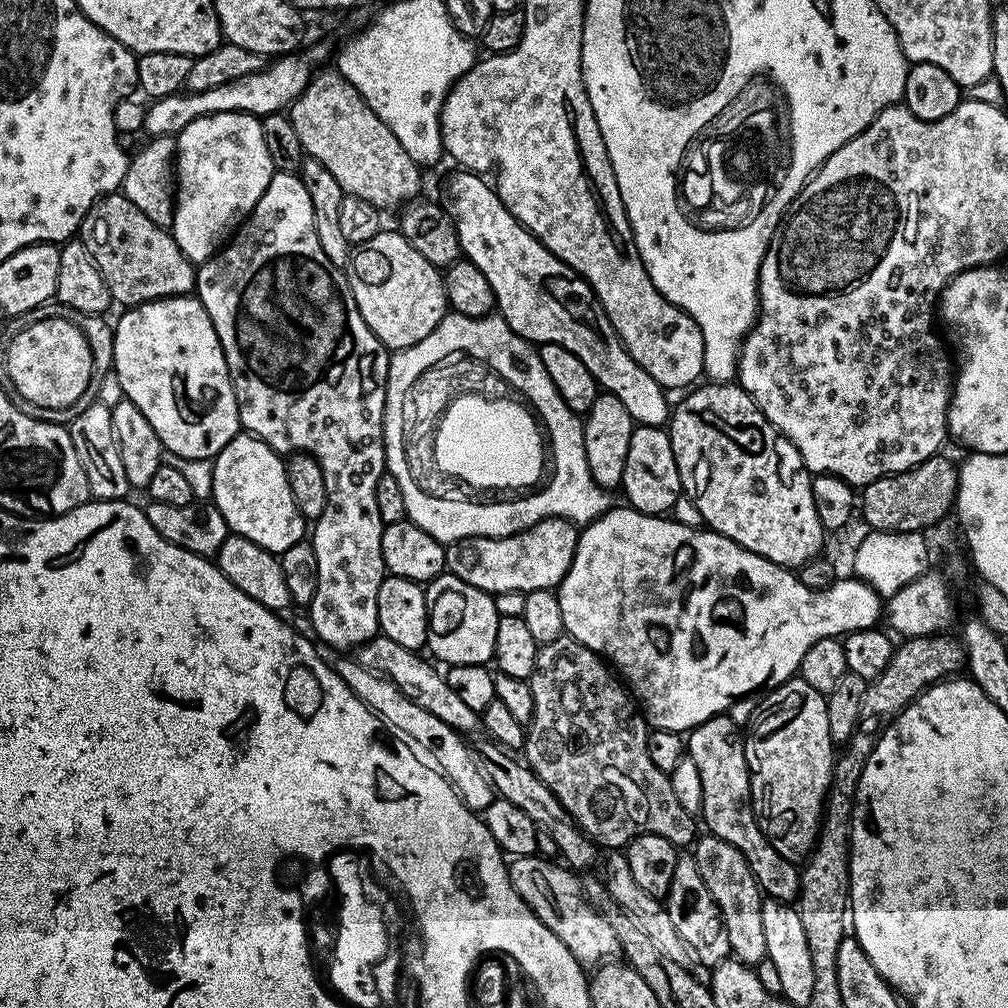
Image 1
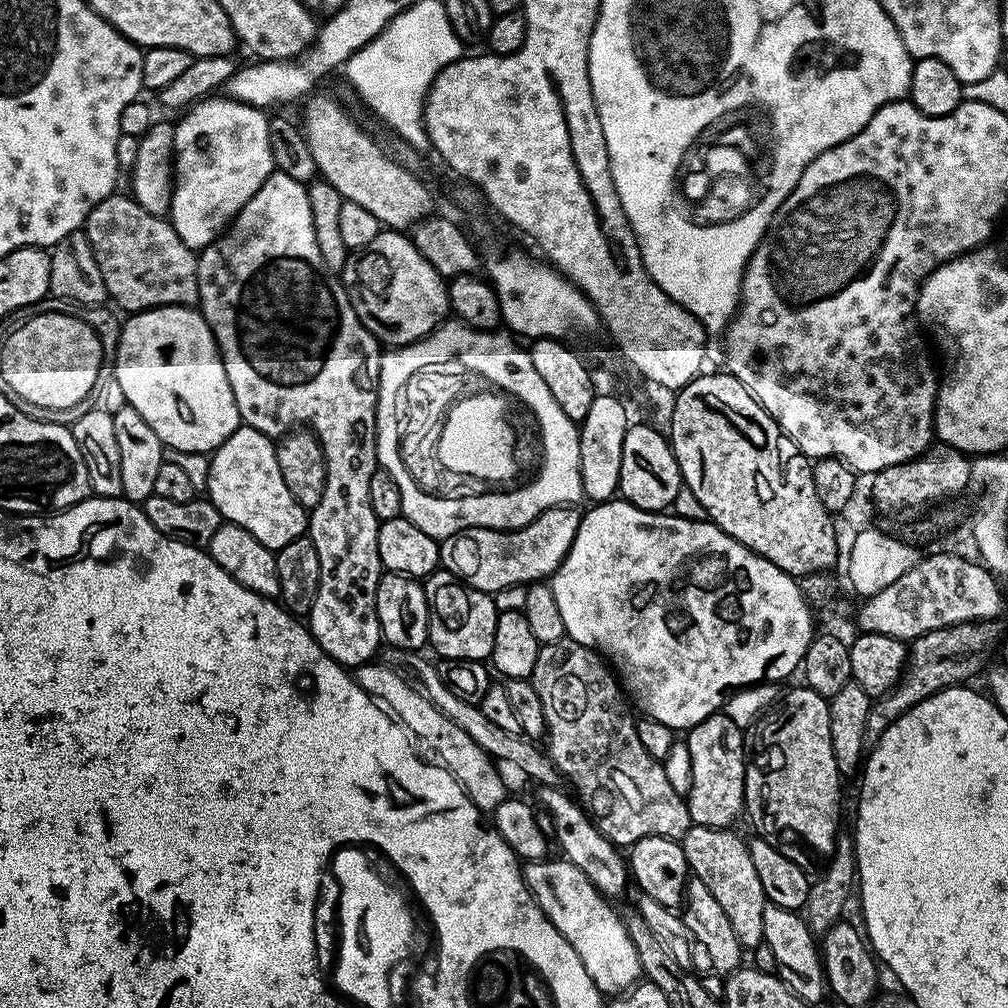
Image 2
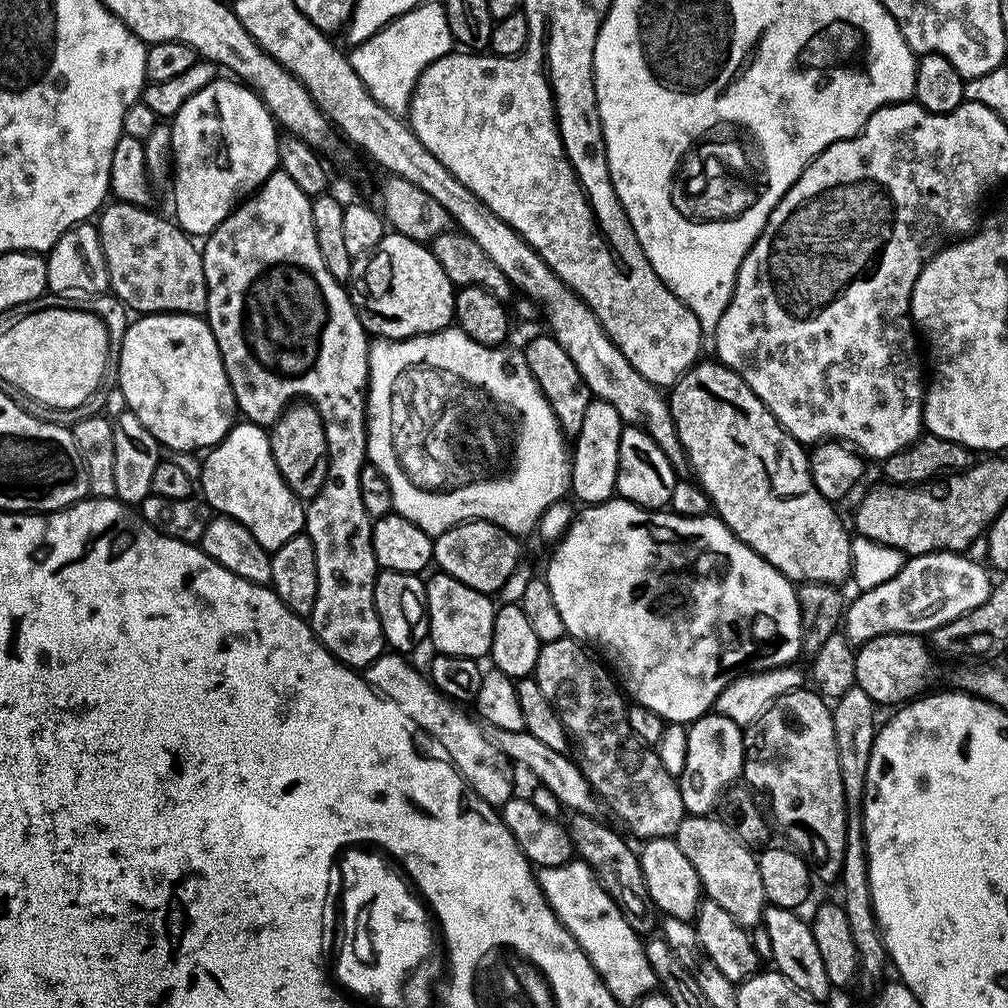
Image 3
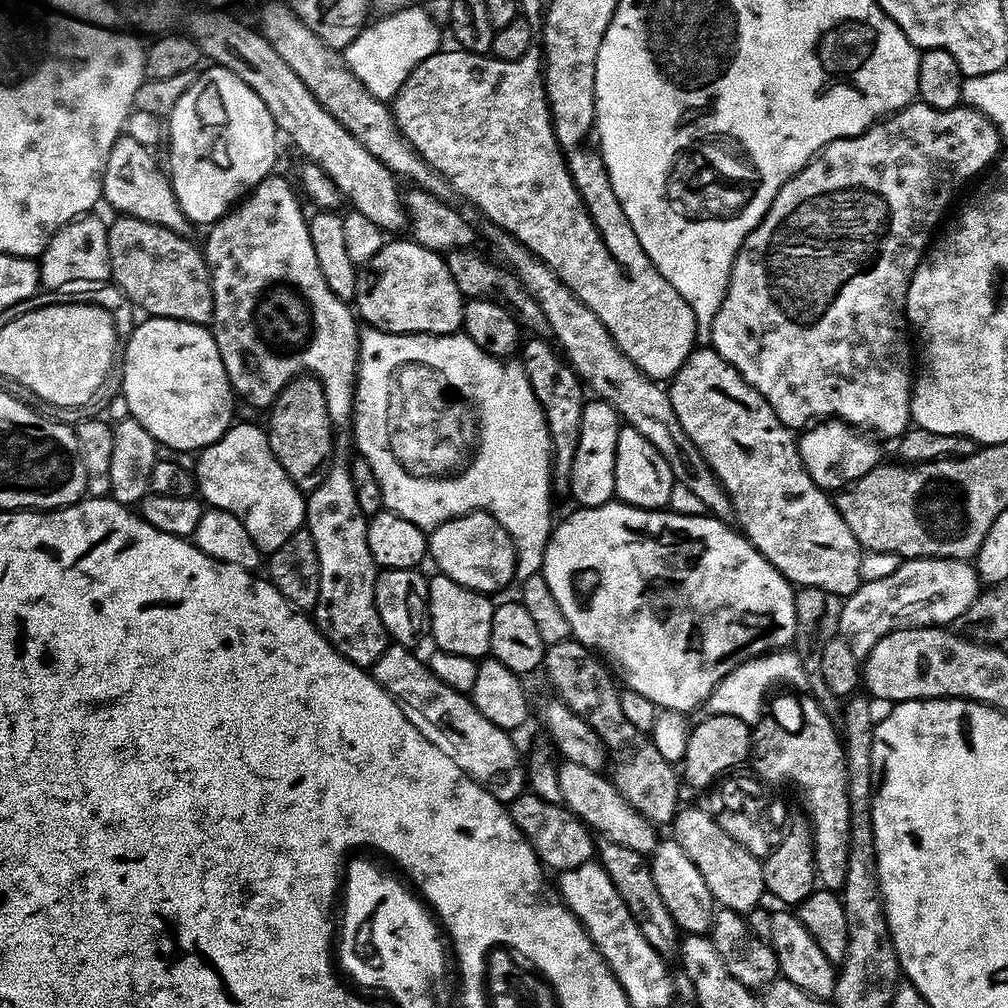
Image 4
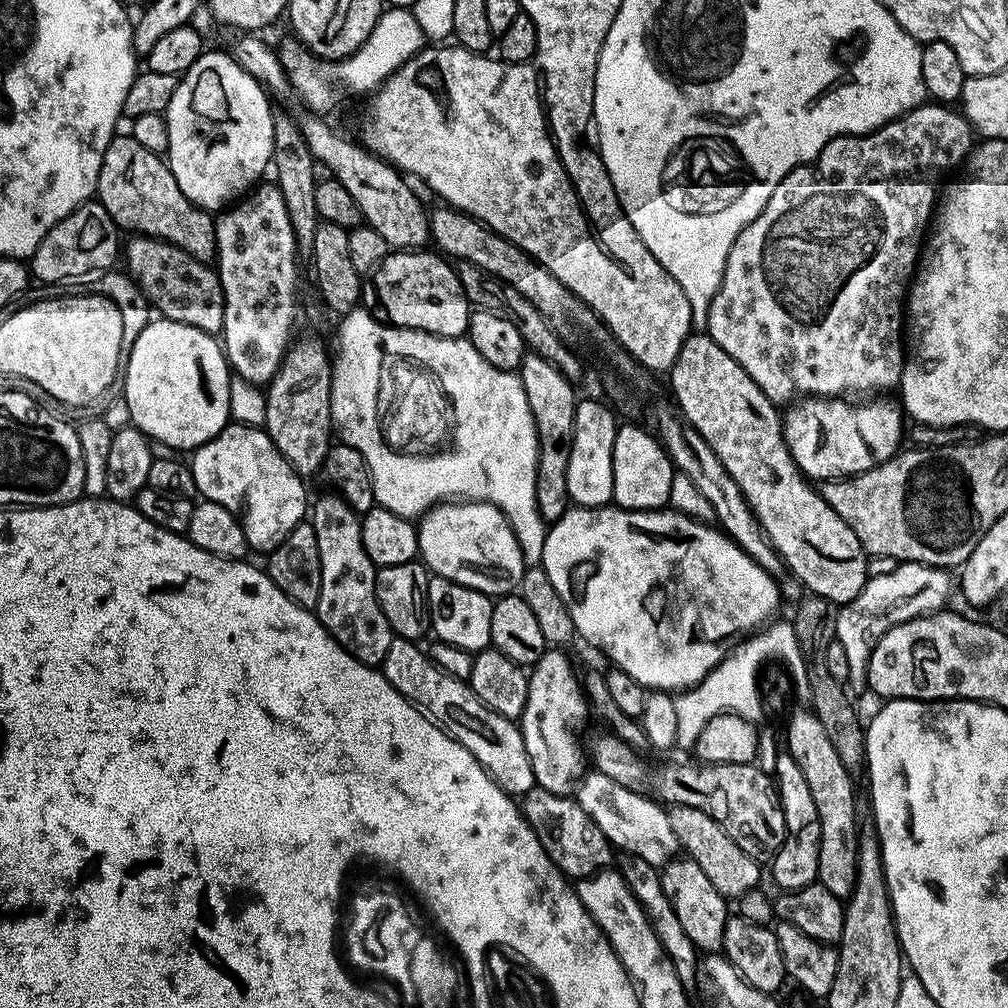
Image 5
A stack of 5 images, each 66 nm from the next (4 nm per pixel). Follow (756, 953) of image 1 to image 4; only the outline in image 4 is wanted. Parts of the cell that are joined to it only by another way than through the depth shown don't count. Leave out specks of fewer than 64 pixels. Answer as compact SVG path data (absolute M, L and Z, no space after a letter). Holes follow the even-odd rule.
M707 807L684 808L677 811L670 825L670 836L682 846L686 858L698 866L706 886L710 886L710 894L717 905L729 908L741 914L755 909L760 899L765 899L764 866L761 857L750 854L746 846L742 846L711 816Z

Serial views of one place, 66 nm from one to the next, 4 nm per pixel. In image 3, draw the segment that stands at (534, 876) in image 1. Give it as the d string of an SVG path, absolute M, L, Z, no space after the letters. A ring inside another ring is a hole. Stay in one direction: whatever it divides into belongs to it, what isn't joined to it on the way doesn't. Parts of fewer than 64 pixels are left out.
M573 858L562 866L537 871L536 881L542 886L546 885L546 902L550 902L562 926L570 930L580 949L590 958L594 970L615 1000L622 1006L635 1006L643 996L653 995L657 991L656 975L646 958L641 933L635 932L630 922L626 922L624 911L616 905L614 898L610 898L589 864Z

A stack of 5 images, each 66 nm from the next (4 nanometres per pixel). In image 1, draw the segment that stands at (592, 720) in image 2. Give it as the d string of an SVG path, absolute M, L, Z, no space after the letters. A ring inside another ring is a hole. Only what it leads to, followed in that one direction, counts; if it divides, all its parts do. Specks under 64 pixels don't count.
M570 635L539 645L536 668L530 677L534 710L532 720L526 726L523 759L538 779L551 786L560 805L601 849L620 850L636 837L646 834L666 838L677 849L687 849L684 847L688 843L689 847L698 836L697 817L682 810L669 773L658 770L658 766L650 762L650 725L629 689L615 678L613 669L601 657Z

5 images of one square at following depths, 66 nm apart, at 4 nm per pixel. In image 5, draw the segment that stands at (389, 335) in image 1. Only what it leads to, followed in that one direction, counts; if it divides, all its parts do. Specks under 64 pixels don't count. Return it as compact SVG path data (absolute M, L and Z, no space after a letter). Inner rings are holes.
M428 250L389 251L388 257L371 273L372 292L387 323L397 328L460 338L468 331L470 305L456 276L456 268L443 255L435 255L431 256Z

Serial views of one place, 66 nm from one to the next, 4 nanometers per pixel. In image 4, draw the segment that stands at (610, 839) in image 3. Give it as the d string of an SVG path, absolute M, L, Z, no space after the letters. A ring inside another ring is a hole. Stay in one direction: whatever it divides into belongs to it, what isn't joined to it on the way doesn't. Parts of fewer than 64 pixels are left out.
M601 839L598 844L598 862L610 874L610 880L622 894L626 906L632 917L636 919L638 930L642 930L642 938L654 946L659 956L665 958L675 957L682 933L676 927L670 910L666 910L666 902L658 895L658 886L654 886L654 874L649 857L638 850L630 850L630 846L618 846L618 842Z

